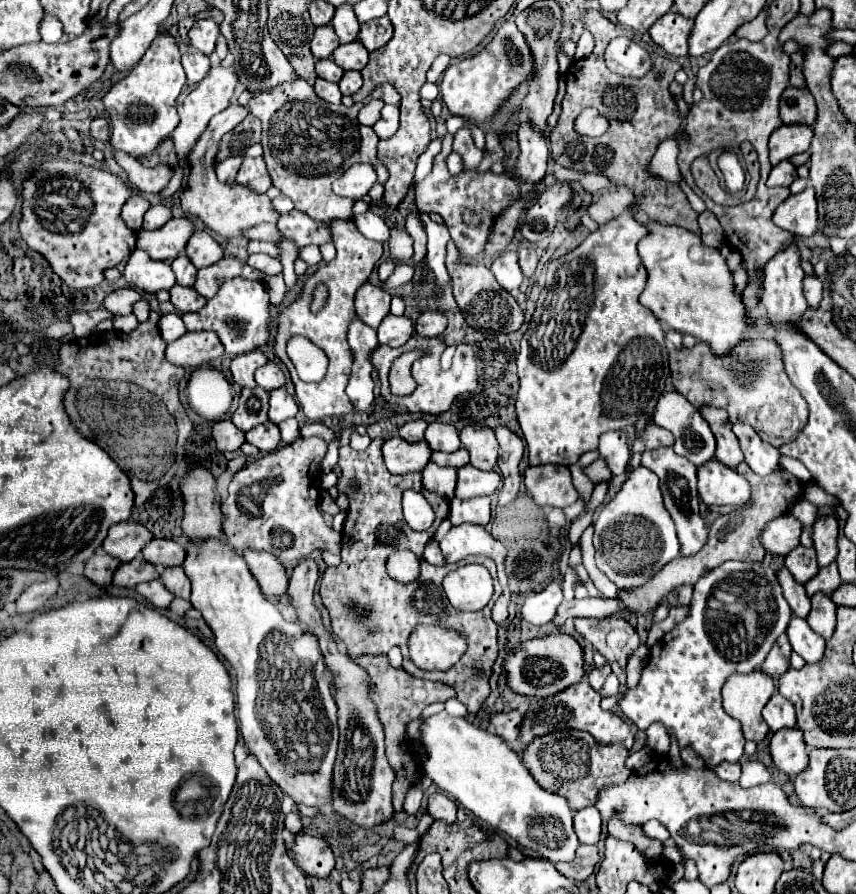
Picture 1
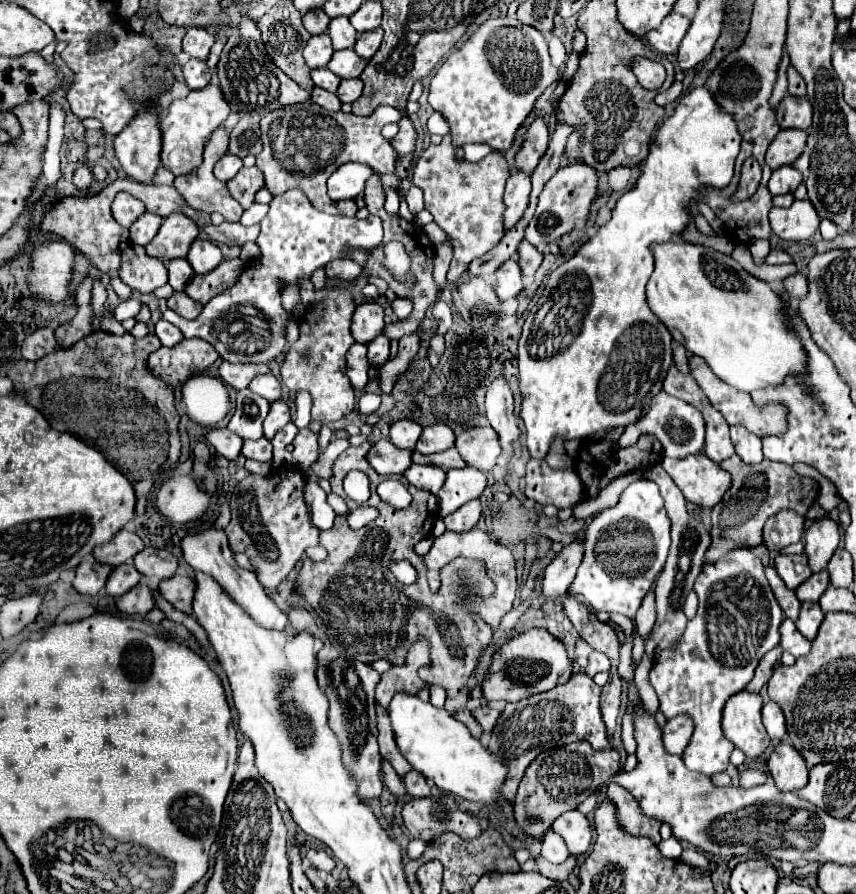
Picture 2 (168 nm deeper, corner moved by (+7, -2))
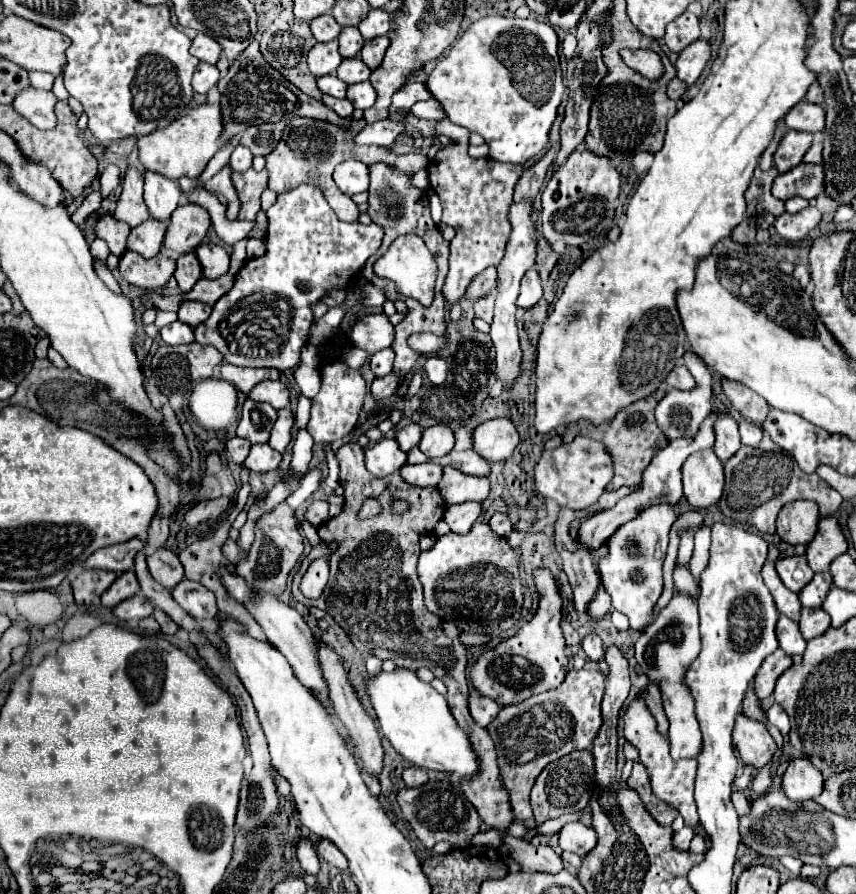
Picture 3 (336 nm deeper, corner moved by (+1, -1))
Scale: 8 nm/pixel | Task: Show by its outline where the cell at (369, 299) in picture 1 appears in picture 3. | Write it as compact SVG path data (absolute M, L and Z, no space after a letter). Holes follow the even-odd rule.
M372 313L364 315L360 321L350 331L350 341L358 349L364 349L366 353L374 355L386 347L392 345L394 341L394 327L388 321L384 313Z

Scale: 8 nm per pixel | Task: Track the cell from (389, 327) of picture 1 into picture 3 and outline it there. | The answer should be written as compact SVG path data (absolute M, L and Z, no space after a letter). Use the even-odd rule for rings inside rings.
M382 349L380 353L374 353L370 357L370 369L376 377L384 377L392 373L392 363L394 363L394 351L392 349Z

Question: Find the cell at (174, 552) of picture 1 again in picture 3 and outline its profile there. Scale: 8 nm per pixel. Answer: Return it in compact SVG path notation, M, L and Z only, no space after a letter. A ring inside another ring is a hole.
M158 549L148 557L148 569L152 577L166 587L168 591L174 589L184 579L184 567L178 555L170 549Z

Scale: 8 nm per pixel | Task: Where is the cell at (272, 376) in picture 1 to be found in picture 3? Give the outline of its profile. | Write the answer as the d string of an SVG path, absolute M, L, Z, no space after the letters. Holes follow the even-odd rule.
M262 381L248 393L252 401L270 403L274 409L288 407L288 387L282 381Z

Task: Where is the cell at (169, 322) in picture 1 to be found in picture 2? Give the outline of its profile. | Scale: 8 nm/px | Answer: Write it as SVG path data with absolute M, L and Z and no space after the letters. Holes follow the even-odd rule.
M162 318L156 322L156 336L160 338L162 346L168 346L168 348L172 348L174 344L178 344L184 338L182 332L174 324L170 324L170 322L162 320Z

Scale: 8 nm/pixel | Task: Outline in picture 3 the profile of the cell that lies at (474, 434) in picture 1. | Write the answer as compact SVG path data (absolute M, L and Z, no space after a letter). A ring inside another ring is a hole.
M490 419L474 429L474 451L496 463L512 457L520 437L510 419Z

